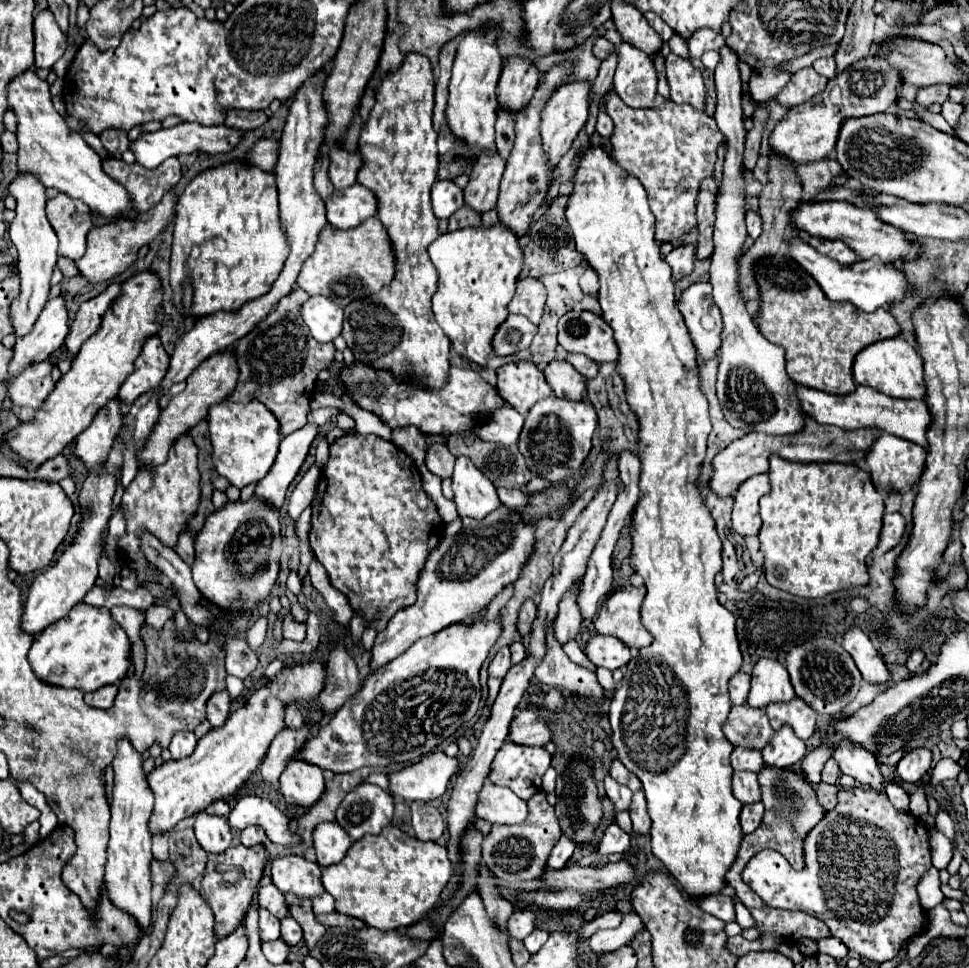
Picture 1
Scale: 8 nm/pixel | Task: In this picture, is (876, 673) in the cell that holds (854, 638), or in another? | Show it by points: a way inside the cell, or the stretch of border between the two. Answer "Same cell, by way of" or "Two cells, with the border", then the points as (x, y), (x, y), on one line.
Same cell, by way of (862, 655)

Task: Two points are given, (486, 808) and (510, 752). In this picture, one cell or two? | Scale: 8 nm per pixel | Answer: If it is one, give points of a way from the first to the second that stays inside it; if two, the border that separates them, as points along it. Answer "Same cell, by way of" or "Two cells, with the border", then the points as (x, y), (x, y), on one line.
Two cells, with the border (487, 779), (490, 779), (496, 786), (509, 788), (520, 798), (528, 801)

